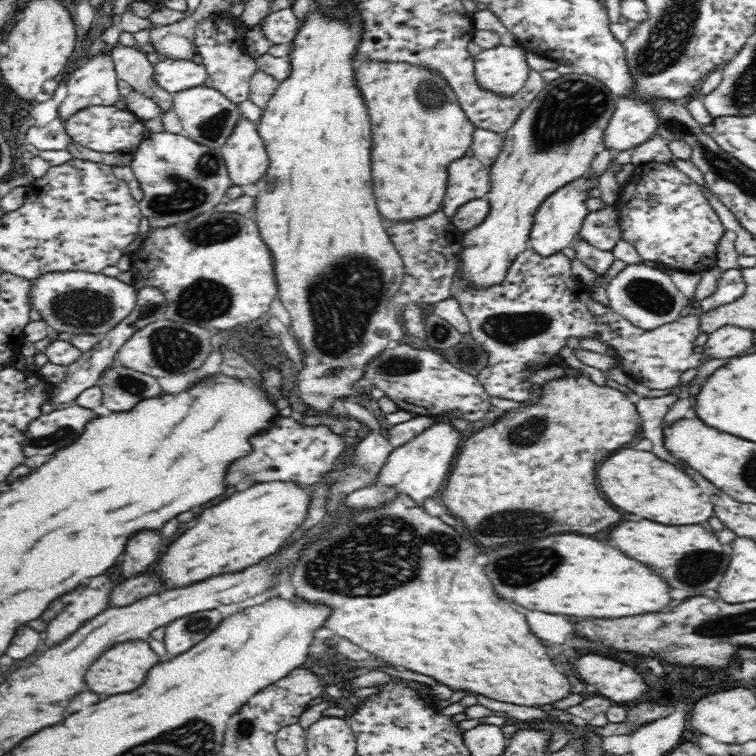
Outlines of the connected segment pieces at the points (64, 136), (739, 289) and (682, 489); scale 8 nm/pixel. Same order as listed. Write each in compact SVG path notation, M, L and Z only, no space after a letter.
M60 115L48 124L31 126L25 135L27 144L38 150L68 150L75 140L66 132L64 121Z
M739 268L724 270L718 280L716 292L696 306L701 311L707 311L723 304L732 303L743 296L745 288L746 283Z
M634 447L618 450L600 464L598 482L614 506L640 518L662 524L696 524L715 516L712 502L700 486L686 472L658 458L652 451L634 450Z

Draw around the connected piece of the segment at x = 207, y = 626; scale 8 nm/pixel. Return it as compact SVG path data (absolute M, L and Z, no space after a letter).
M218 609L198 611L166 625L167 652L179 655L205 640L222 623Z

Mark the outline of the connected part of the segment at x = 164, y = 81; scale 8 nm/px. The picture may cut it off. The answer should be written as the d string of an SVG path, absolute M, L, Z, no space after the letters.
M191 57L154 64L152 78L156 86L172 94L205 85L209 80L206 69L194 64Z

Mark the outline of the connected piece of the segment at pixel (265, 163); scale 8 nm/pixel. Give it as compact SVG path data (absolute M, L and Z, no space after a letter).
M243 116L221 148L233 186L256 184L269 168L269 161L257 125Z

